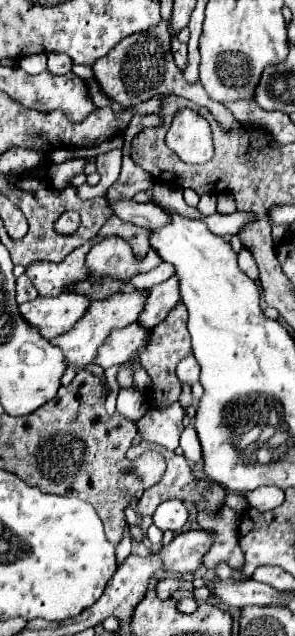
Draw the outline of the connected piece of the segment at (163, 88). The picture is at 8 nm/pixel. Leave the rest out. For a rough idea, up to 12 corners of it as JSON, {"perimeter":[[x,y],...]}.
{"perimeter":[[167,24],[123,38],[93,72],[103,92],[137,106],[173,92],[223,130],[241,122],[171,56]]}

